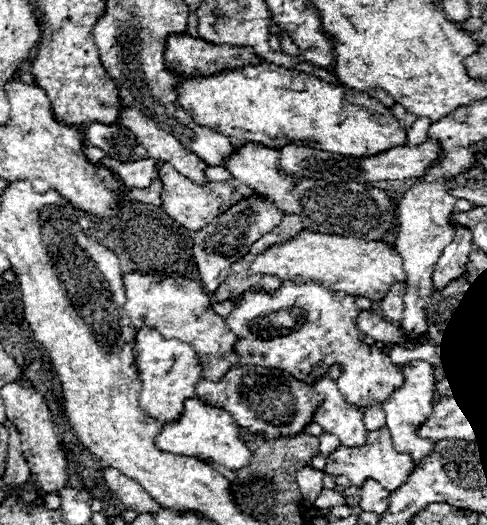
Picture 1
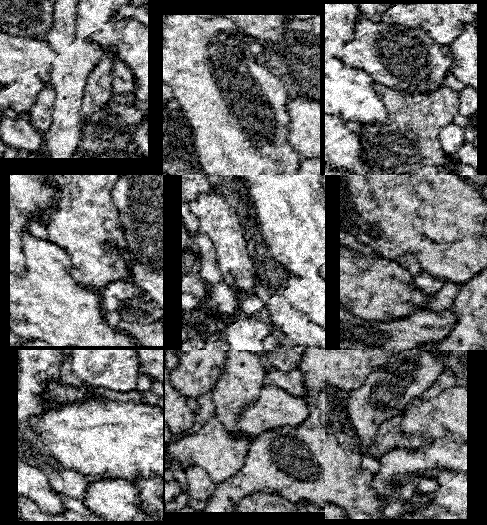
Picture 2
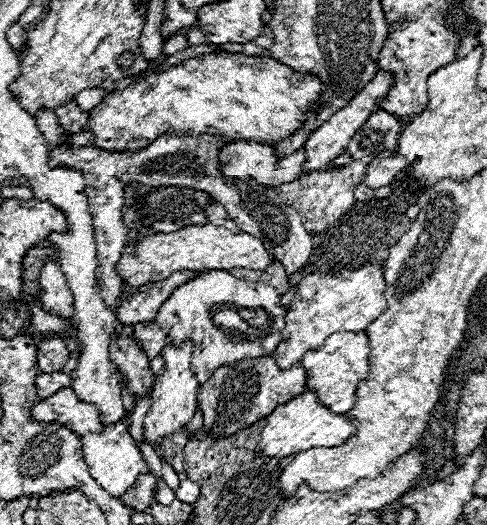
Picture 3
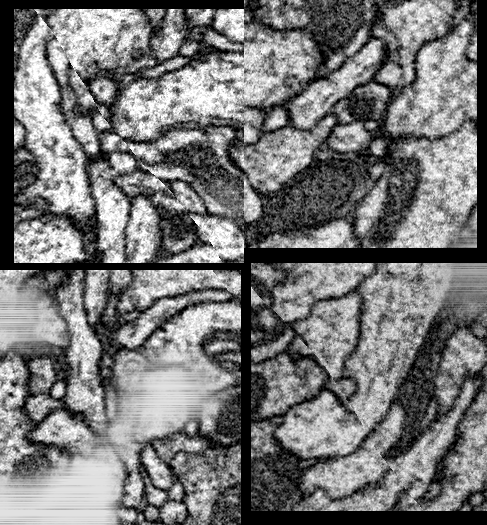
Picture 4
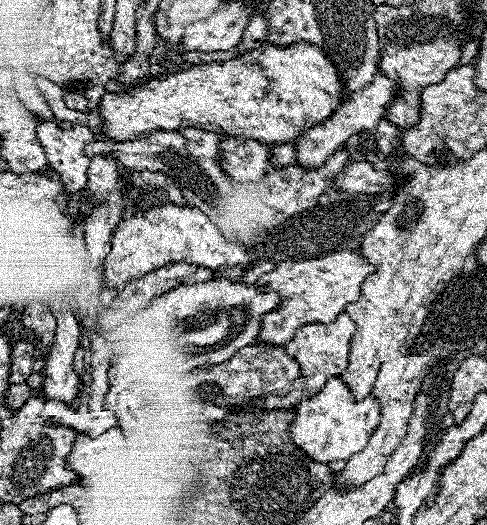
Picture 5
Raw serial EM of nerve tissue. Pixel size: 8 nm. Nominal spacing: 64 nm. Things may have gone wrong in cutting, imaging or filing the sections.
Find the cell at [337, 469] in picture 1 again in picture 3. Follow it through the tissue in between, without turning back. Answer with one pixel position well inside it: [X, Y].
[112, 461]

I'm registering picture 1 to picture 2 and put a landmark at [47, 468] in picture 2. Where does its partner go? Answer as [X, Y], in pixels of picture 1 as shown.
[181, 130]

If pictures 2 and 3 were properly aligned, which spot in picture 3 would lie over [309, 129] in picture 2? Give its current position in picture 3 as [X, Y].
[355, 303]

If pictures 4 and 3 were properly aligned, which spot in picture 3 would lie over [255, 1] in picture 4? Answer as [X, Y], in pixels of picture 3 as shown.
[263, 33]

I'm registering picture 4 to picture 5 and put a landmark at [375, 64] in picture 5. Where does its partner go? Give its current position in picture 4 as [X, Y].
[372, 25]

